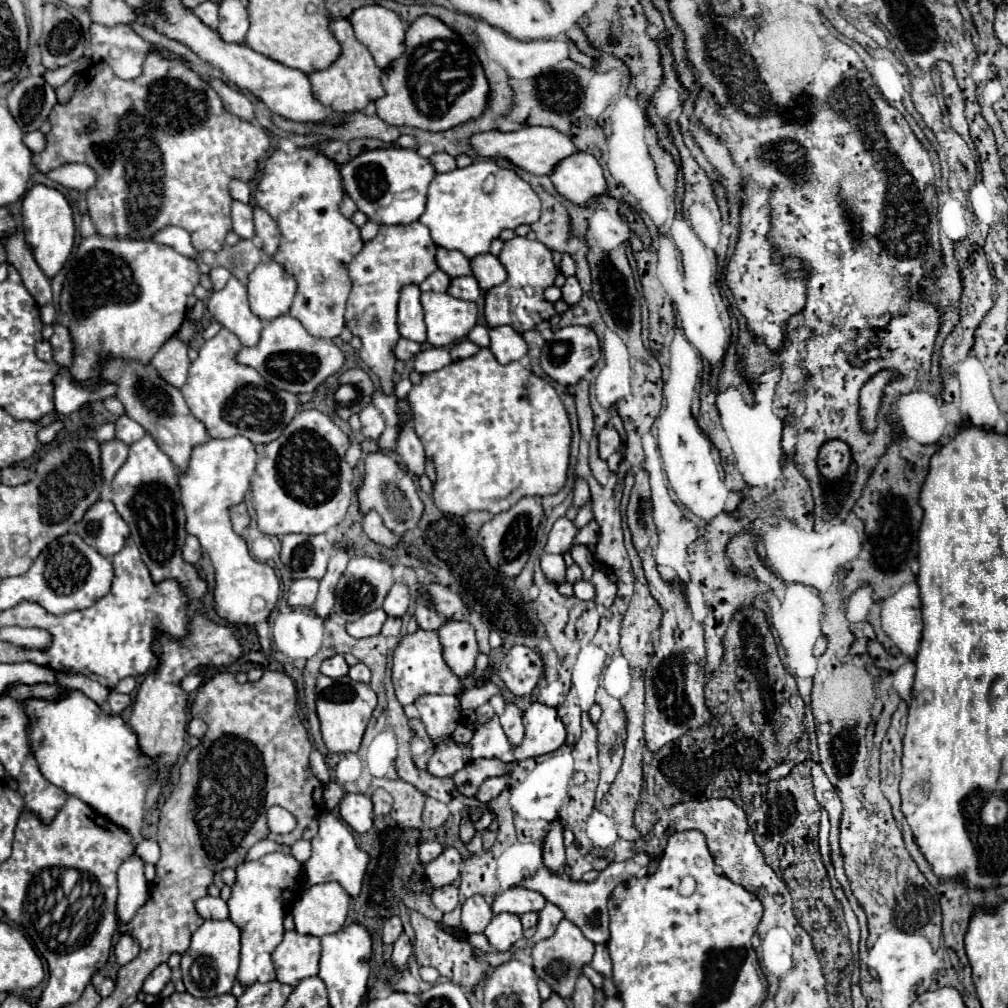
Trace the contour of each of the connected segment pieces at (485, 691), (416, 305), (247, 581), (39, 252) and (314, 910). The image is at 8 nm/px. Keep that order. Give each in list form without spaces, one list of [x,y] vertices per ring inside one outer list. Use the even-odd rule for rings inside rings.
[[[488,682],[488,684],[480,686],[480,688],[466,690],[466,692],[464,692],[464,696],[460,698],[460,704],[462,704],[462,708],[464,708],[464,710],[478,708],[478,706],[482,706],[482,704],[490,702],[490,698],[492,698],[492,696],[498,696],[498,694],[500,694],[500,690],[498,690],[492,682]]]
[[[404,286],[398,302],[398,332],[402,338],[424,344],[426,342],[426,324],[424,310],[420,306],[420,288]]]
[[[244,436],[228,440],[210,438],[206,444],[194,448],[188,472],[180,474],[186,530],[200,540],[200,546],[208,552],[214,566],[216,612],[222,620],[238,628],[254,628],[256,624],[268,620],[280,594],[280,582],[274,570],[248,554],[246,542],[232,530],[228,516],[230,506],[242,502],[246,490],[250,488],[250,476],[254,472],[256,458],[258,454],[254,444]]]
[[[34,184],[26,192],[24,202],[22,202],[22,230],[24,230],[24,240],[28,242],[42,272],[48,278],[56,276],[72,252],[74,234],[76,234],[72,208],[70,208],[68,200],[64,198],[64,194],[58,192],[56,188],[48,188],[44,184]]]
[[[338,882],[310,886],[292,908],[296,932],[318,938],[336,934],[344,926],[348,904],[350,894]]]

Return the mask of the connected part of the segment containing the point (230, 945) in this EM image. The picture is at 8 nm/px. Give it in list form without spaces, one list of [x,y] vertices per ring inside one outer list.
[[[206,920],[192,936],[188,952],[182,954],[182,980],[186,992],[192,996],[212,998],[218,994],[228,994],[232,990],[234,978],[240,964],[240,928],[230,920]]]

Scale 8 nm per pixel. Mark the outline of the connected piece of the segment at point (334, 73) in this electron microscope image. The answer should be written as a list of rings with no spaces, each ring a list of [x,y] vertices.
[[[344,18],[332,20],[330,22],[330,32],[342,44],[342,54],[340,54],[340,58],[330,68],[320,70],[320,72],[312,72],[308,76],[310,84],[312,84],[314,98],[324,108],[330,108],[330,110],[334,110],[338,114],[348,114],[348,112],[354,112],[354,110],[364,110],[368,102],[384,96],[384,88],[380,84],[382,70],[376,66],[376,62],[370,56],[368,48],[356,40],[352,24],[348,20],[344,20]]]

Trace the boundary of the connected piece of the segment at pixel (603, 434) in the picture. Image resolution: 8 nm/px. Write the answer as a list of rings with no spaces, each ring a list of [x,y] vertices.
[[[612,426],[602,428],[598,434],[598,440],[600,440],[600,458],[602,460],[606,460],[612,452],[616,452],[620,448],[620,436]]]

